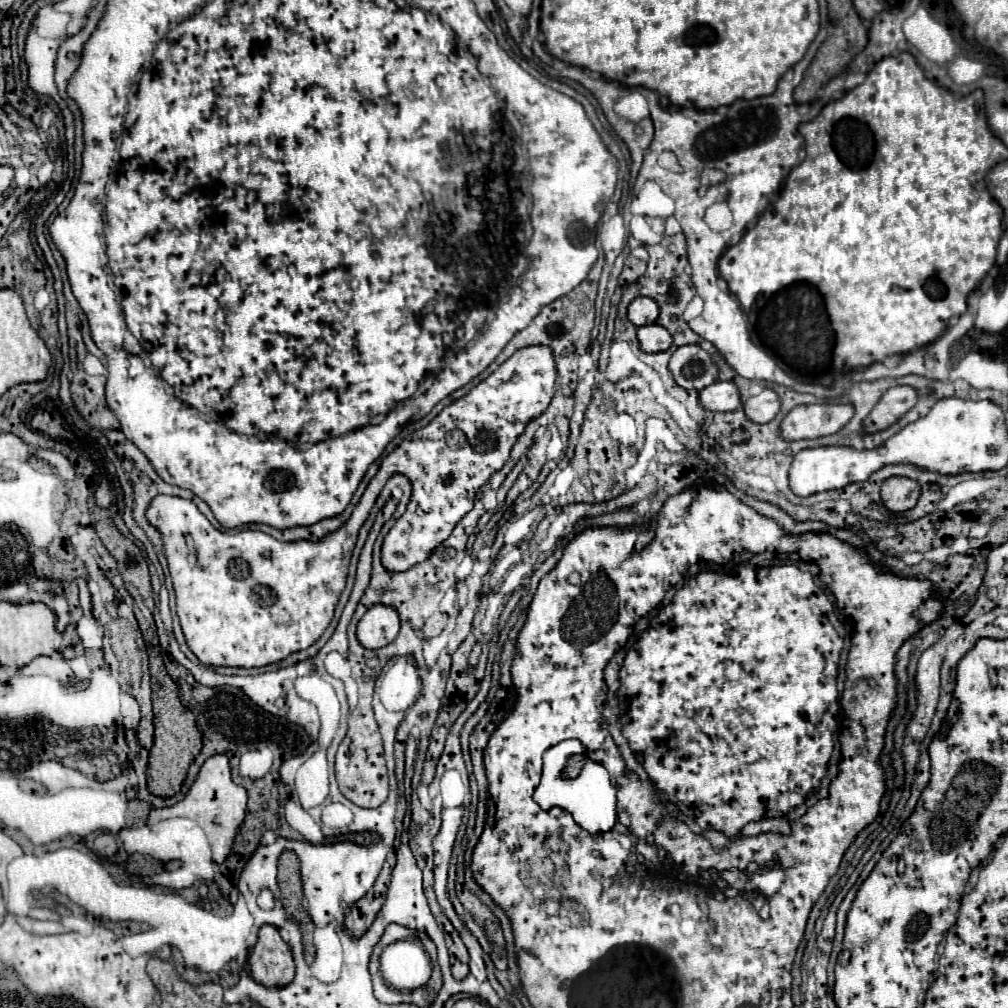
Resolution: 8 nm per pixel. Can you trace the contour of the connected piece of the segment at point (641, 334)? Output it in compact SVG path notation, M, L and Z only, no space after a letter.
M648 324L638 328L638 342L644 352L660 352L672 346L672 334L660 324Z

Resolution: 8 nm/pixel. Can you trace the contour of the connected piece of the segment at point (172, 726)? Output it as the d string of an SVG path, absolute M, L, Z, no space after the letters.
M154 676L152 678L152 704L154 704L154 746L150 750L148 762L148 790L154 796L168 798L180 792L180 786L186 778L188 766L200 754L202 734L196 728L194 714L180 702L180 692L170 678Z

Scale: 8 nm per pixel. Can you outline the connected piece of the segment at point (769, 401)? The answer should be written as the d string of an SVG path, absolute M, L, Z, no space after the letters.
M764 388L758 396L752 396L744 402L744 412L756 424L766 424L780 412L780 396L774 390Z

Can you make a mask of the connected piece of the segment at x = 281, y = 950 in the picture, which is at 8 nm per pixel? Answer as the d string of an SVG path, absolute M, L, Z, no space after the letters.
M262 926L256 946L248 954L250 976L264 986L286 986L294 978L294 958L276 926Z

